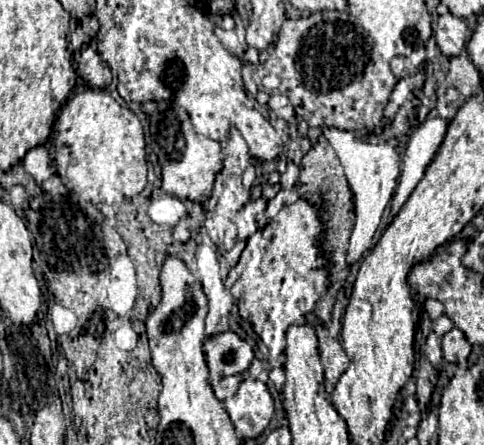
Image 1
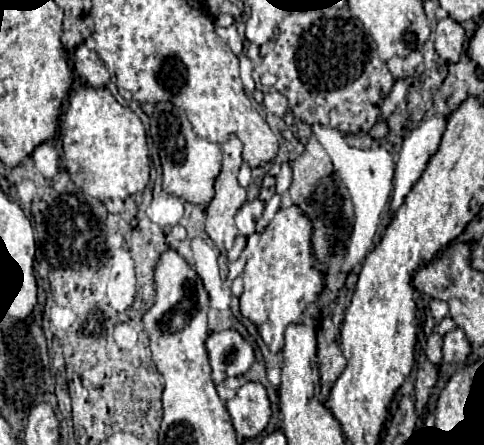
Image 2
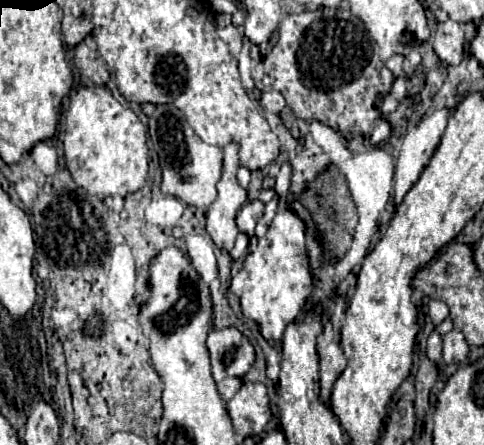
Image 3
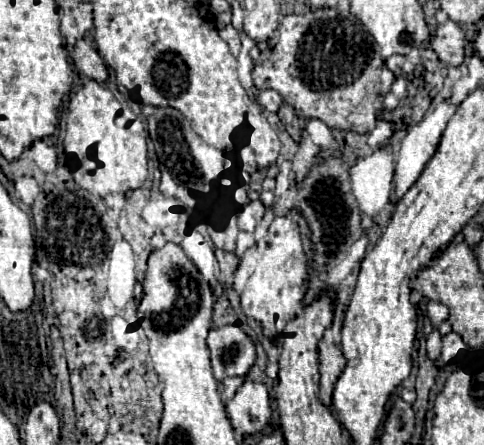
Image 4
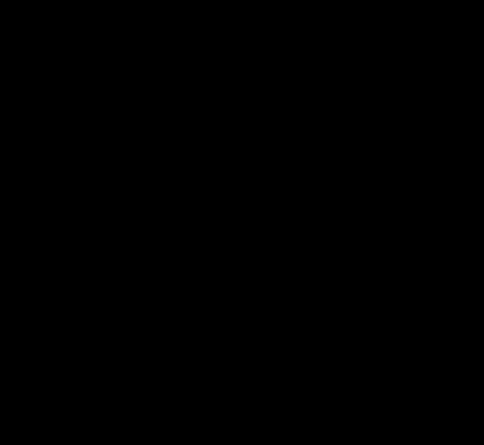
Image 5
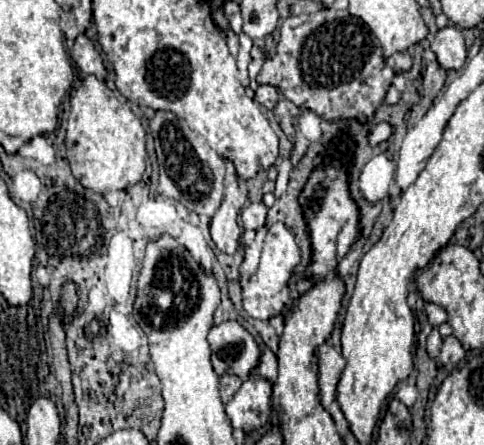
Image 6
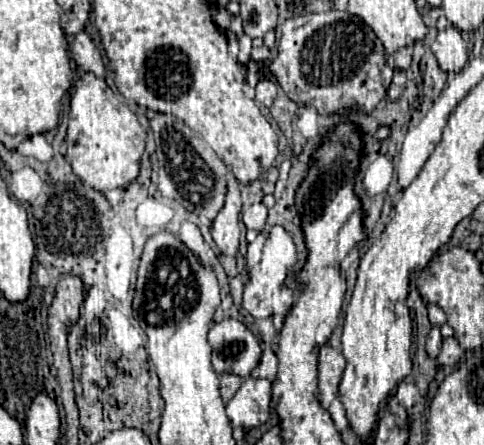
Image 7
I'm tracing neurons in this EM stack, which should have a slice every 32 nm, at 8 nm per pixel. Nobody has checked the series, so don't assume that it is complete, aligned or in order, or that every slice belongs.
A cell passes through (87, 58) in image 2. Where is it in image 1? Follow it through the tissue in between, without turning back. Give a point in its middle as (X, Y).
(93, 67)

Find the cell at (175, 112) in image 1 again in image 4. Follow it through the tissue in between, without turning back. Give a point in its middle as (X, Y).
(191, 170)

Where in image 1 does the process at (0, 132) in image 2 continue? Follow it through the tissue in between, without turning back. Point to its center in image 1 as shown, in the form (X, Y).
(18, 63)

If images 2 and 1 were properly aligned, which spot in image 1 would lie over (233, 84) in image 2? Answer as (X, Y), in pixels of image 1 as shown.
(234, 85)

